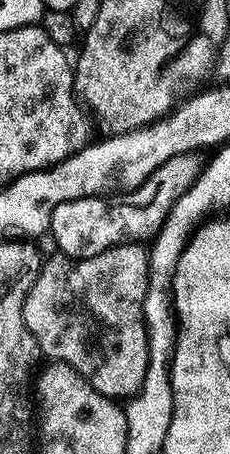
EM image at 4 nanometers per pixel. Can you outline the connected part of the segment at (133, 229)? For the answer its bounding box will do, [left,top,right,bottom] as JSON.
[49,151,204,259]

